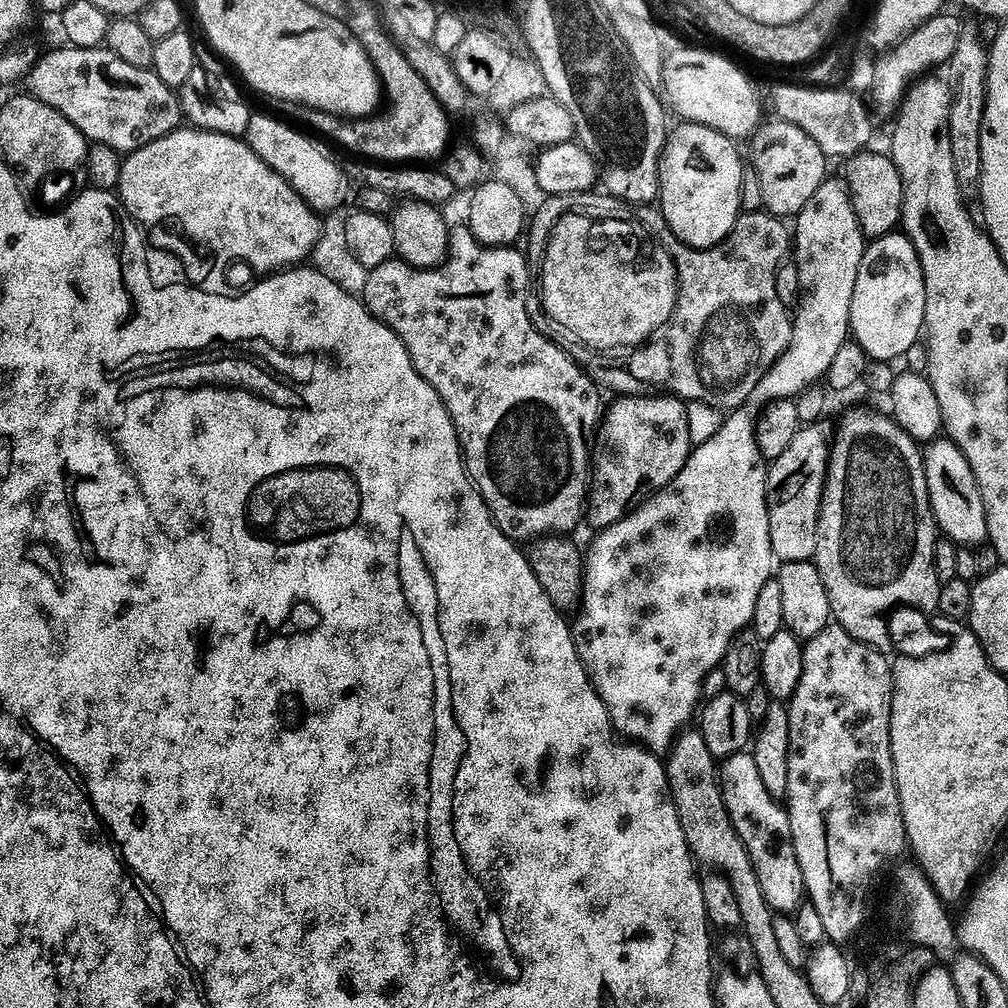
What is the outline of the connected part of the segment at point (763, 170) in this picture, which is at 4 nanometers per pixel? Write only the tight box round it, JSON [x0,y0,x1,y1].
[751,123,830,218]

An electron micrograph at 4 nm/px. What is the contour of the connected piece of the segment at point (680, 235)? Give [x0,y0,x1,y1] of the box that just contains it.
[658,122,744,249]

